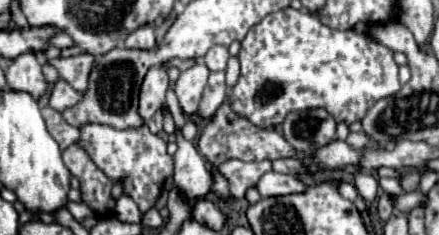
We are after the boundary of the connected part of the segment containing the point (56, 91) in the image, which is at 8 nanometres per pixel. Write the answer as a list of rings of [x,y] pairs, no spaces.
[[[58,81],[52,89],[52,95],[50,95],[50,107],[56,109],[56,111],[64,111],[68,107],[74,107],[84,95],[80,91],[74,91],[66,81]]]

